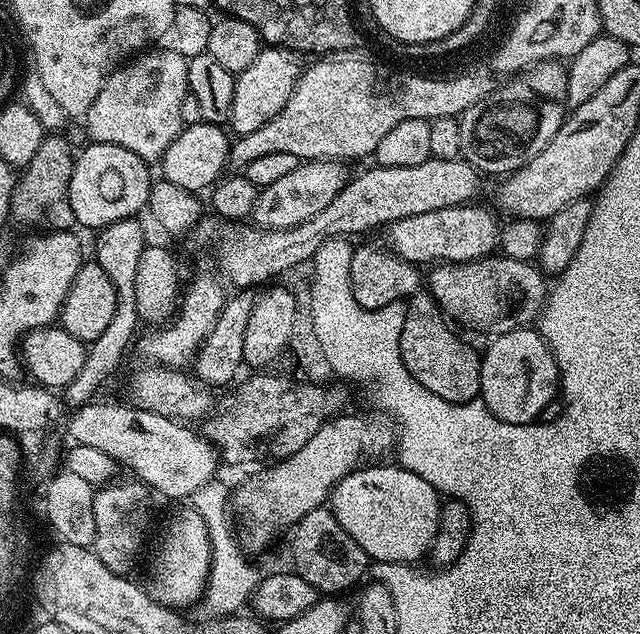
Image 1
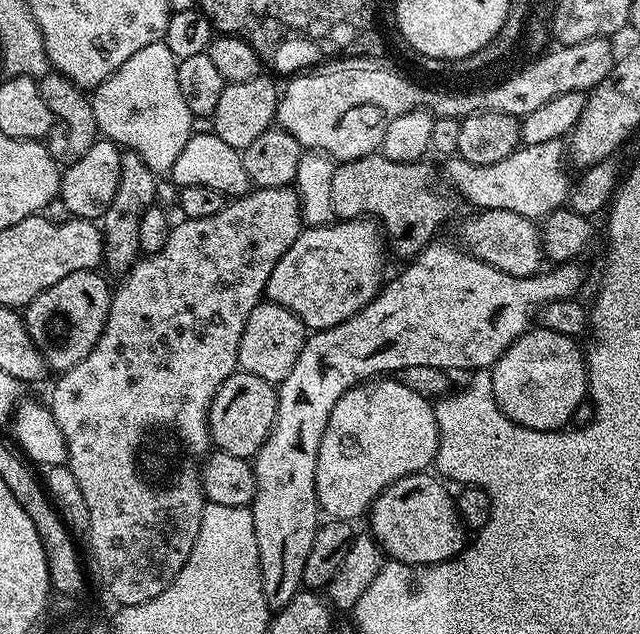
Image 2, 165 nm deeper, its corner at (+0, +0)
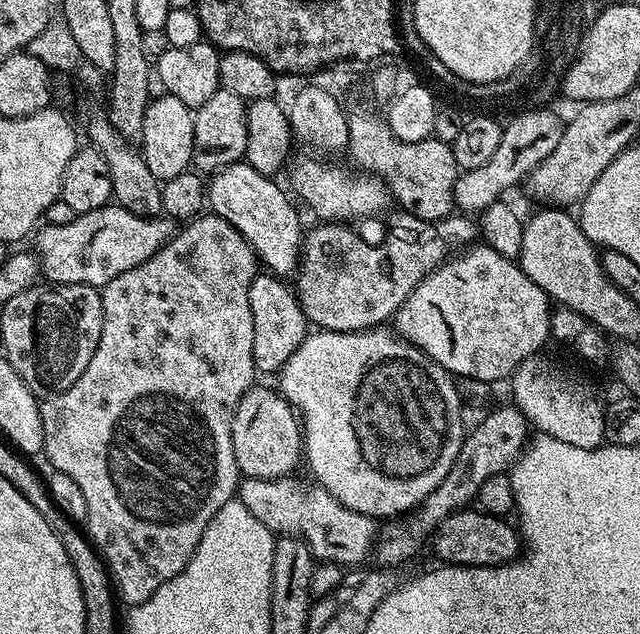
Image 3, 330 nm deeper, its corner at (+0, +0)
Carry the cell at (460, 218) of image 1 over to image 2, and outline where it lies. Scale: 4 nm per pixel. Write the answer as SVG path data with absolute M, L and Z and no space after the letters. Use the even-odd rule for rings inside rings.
M476 210L471 214L460 224L459 247L511 276L535 276L541 271L544 252L540 249L540 229L533 221L510 210Z

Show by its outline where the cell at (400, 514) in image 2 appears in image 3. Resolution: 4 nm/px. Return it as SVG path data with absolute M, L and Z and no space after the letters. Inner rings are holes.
M465 510L450 514L443 520L434 533L436 552L441 556L443 563L448 566L461 568L493 568L496 564L507 564L519 557L522 552L522 537L515 527L508 525L507 519L491 516L489 512L479 510Z

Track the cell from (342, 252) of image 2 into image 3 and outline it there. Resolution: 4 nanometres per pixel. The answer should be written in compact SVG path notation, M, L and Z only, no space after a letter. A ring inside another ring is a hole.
M408 210L399 214L381 244L367 244L344 222L320 222L317 228L307 229L300 245L294 291L309 325L325 332L381 327L395 317L402 302L435 268L467 249L478 236L477 221L468 214L434 221L418 218Z

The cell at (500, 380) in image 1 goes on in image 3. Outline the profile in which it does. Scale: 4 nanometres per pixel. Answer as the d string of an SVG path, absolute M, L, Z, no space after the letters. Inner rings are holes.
M543 356L526 359L510 378L513 405L529 420L529 425L541 435L557 438L570 446L598 448L605 443L603 399L596 397L592 384L576 372Z

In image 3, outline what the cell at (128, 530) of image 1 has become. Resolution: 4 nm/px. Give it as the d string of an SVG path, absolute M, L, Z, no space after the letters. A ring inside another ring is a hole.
M201 214L197 216L196 219L187 221L181 228L184 229L182 229L181 232L179 229L179 231L173 235L172 239L164 243L153 256L146 258L146 262L142 262L142 266L134 266L134 270L126 270L126 274L118 274L118 278L114 278L110 283L104 285L100 292L100 297L102 298L102 314L104 315L102 334L100 335L98 346L94 350L94 354L86 366L86 370L82 370L78 382L74 382L74 386L70 386L70 390L62 390L62 394L46 396L40 400L42 434L44 435L44 450L42 455L44 455L58 470L62 470L62 474L70 474L70 478L74 478L74 482L78 482L78 487L82 489L82 495L86 498L86 514L88 515L86 521L87 539L91 540L93 548L100 553L100 559L108 565L108 574L112 578L112 587L117 597L119 597L123 603L125 600L125 605L128 606L146 602L146 598L150 598L150 594L154 594L154 590L158 590L158 586L170 582L170 578L182 574L182 570L190 562L190 558L194 554L198 542L202 542L202 534L206 530L206 526L210 526L214 514L218 514L218 510L222 510L222 506L226 506L226 502L237 495L238 485L242 477L240 474L240 467L237 466L236 459L234 458L232 423L234 422L234 414L236 413L238 402L248 393L249 388L253 387L255 380L252 379L257 379L258 376L256 363L254 362L254 314L250 314L250 282L258 274L256 251L246 243L242 238L242 234L238 234L238 230L234 230L234 226L230 226L230 222L226 222L222 217L215 214Z

